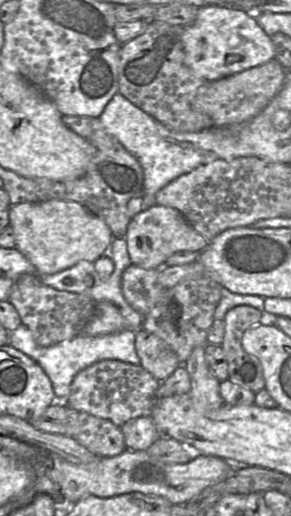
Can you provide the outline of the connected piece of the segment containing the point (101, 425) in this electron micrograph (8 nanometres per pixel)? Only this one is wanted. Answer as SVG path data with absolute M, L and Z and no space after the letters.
M68 408L66 436L97 457L109 458L127 450L121 428L111 421Z

